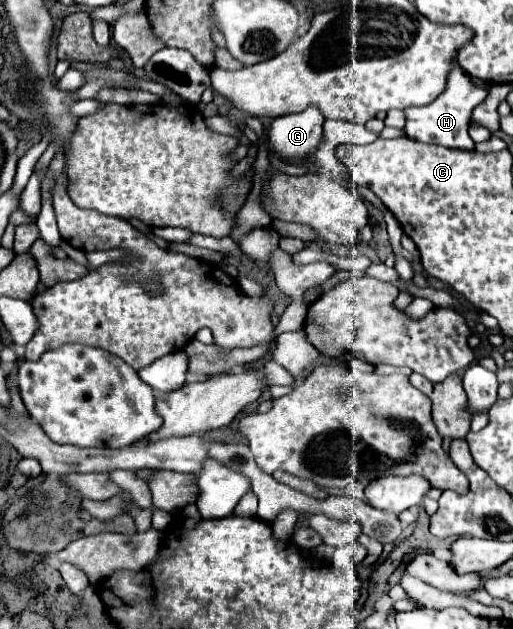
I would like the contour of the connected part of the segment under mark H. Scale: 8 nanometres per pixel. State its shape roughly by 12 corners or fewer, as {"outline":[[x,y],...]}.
{"outline":[[461,67],[431,105],[405,109],[405,133],[423,143],[475,149],[467,127],[489,89]]}

